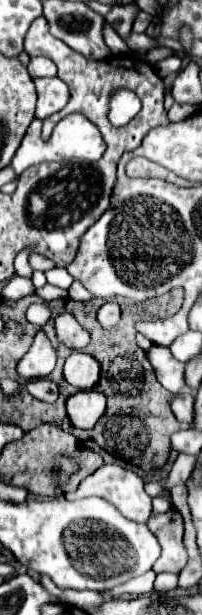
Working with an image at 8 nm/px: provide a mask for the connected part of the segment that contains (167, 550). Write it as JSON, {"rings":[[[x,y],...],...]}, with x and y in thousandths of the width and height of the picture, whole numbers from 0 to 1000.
{"rings":[[[842,826],[812,836],[782,836],[733,846],[743,865],[782,875],[802,888],[802,904],[762,917],[762,930],[891,930],[911,920],[911,885],[901,885],[901,868],[911,868],[911,852],[901,839],[871,826]]]}

